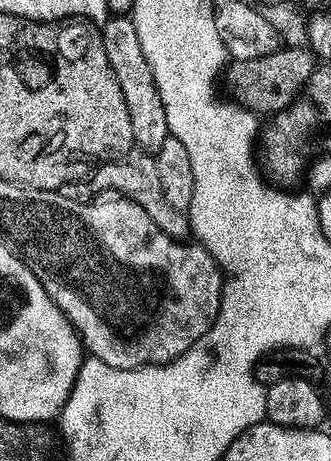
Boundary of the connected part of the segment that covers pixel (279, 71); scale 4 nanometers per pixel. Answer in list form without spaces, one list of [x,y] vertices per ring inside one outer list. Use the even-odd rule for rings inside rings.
[[[281,47],[276,52],[262,55],[258,59],[233,60],[226,69],[228,89],[232,92],[231,100],[257,115],[282,112],[305,92],[308,80],[312,78],[314,57],[307,48],[304,49]]]

